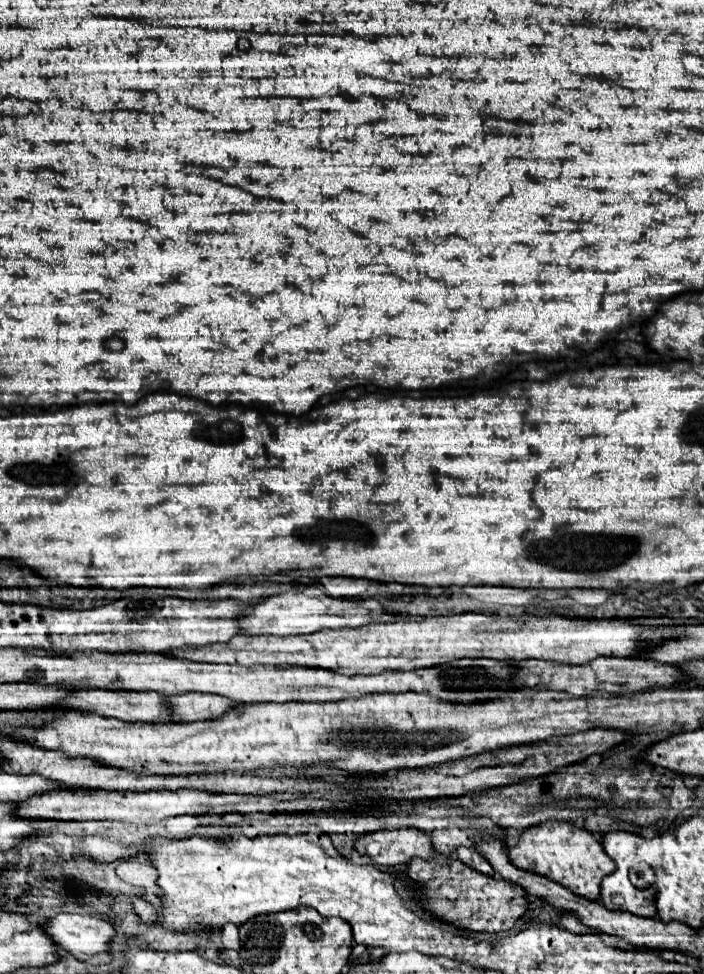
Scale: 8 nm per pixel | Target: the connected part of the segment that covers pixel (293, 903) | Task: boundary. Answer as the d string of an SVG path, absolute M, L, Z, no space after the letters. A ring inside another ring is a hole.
M305 832L305 834L275 834L275 836L257 836L257 838L247 838L247 836L229 836L223 840L217 838L187 838L187 840L165 840L165 838L155 838L147 844L147 860L151 862L151 866L157 870L159 878L157 878L157 886L161 888L159 898L159 906L151 904L145 898L131 898L131 906L135 910L135 914L141 918L143 924L159 924L165 928L171 928L175 932L205 932L205 930L221 930L227 922L235 922L235 926L245 924L249 918L255 918L259 914L271 914L271 912L283 912L283 910L295 910L299 906L309 906L315 908L321 916L331 918L343 918L345 922L349 922L349 926L353 928L353 940L355 944L363 944L369 948L383 948L385 952L411 952L413 950L413 930L417 930L417 934L421 934L421 930L425 930L425 926L429 926L429 920L419 916L417 912L421 912L421 904L417 904L415 900L409 902L409 898L403 898L399 894L399 890L393 886L395 878L389 872L381 872L371 864L353 864L349 858L341 856L327 834L317 834L317 832Z

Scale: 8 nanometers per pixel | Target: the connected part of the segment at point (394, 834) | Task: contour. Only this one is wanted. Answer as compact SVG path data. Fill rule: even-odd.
M397 828L361 834L355 840L355 850L379 866L397 866L409 862L413 856L431 858L433 848L429 838L419 830Z

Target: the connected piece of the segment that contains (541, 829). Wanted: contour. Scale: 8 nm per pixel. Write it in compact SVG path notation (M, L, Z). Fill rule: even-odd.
M571 824L531 826L521 832L519 842L515 846L507 848L507 856L517 868L547 876L587 900L599 898L601 880L615 870L613 860L605 854L603 846L593 838L593 834L585 828L577 828Z

